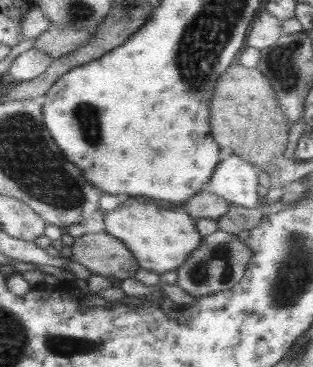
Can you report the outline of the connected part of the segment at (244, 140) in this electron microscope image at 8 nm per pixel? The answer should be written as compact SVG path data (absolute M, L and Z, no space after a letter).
M237 62L226 68L210 98L210 134L220 150L219 160L238 156L270 176L271 160L283 154L288 137L288 121L274 98L271 82L257 69L244 68Z

